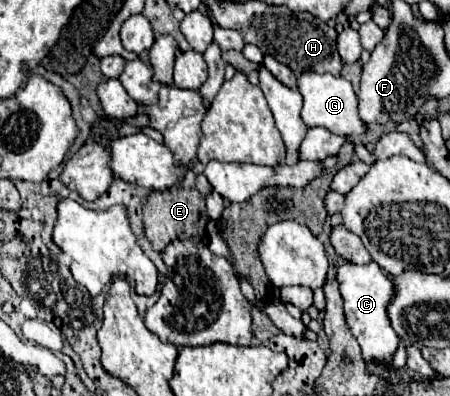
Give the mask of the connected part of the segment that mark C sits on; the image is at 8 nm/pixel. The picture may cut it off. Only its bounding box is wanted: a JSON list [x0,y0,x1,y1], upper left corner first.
[337,264,399,362]

